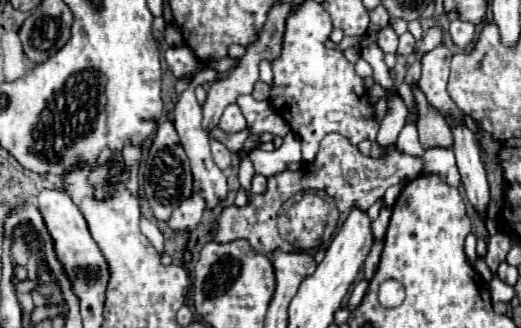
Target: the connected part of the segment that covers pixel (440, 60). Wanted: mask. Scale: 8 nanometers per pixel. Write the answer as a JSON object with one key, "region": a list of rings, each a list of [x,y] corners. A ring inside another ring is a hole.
{"region":[[[438,44],[434,50],[426,52],[422,56],[422,78],[418,80],[418,86],[420,90],[426,94],[428,102],[440,110],[446,118],[448,116],[462,116],[462,122],[474,132],[474,136],[478,138],[478,124],[474,124],[474,120],[470,116],[466,116],[464,112],[460,112],[456,108],[456,104],[452,102],[452,98],[448,96],[446,92],[446,82],[448,82],[448,70],[450,70],[450,58],[452,58],[452,52],[448,46],[444,44]]]}

